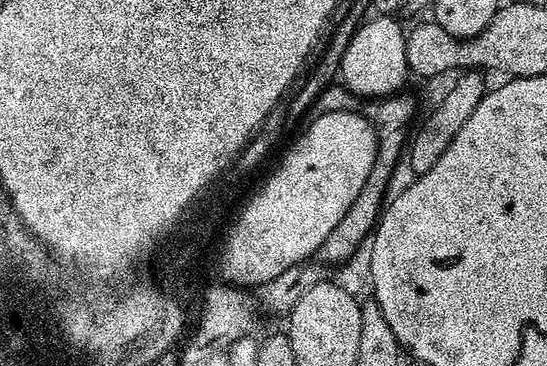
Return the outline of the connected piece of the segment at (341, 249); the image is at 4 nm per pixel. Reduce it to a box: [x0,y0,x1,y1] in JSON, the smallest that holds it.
[318,92,416,268]

